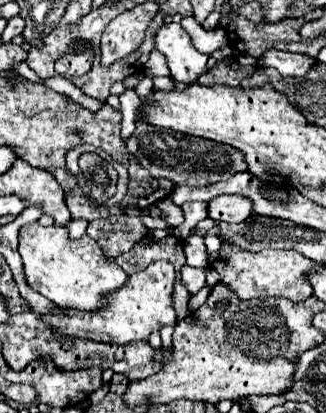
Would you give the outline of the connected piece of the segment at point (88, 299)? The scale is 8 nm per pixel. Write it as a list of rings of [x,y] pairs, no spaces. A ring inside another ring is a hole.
[[[23,225],[19,229],[19,253],[23,259],[27,285],[57,307],[95,311],[105,301],[105,293],[115,291],[127,279],[115,259],[107,257],[95,239],[91,239],[89,235],[71,239],[67,227],[61,225]]]

